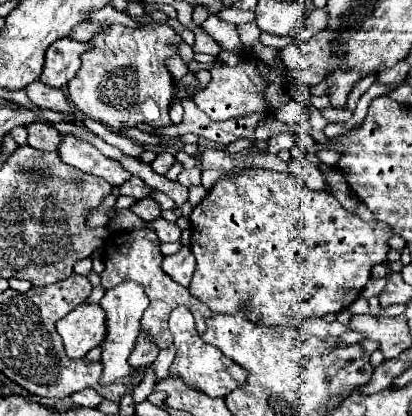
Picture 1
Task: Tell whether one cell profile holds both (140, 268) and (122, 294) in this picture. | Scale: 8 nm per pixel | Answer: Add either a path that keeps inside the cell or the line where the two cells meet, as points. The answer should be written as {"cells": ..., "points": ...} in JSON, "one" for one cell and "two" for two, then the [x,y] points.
{"cells":"two","points":[[106,290],[112,289],[125,281],[134,281],[143,286],[150,303],[140,320],[142,330]]}

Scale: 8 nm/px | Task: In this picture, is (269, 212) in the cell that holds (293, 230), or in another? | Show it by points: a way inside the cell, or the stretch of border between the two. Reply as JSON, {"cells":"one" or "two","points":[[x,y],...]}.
{"cells":"one","points":[[272,207]]}

